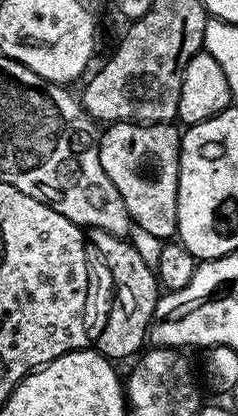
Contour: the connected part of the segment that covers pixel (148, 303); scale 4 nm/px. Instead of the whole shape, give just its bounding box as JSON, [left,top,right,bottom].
[88,228,160,362]

